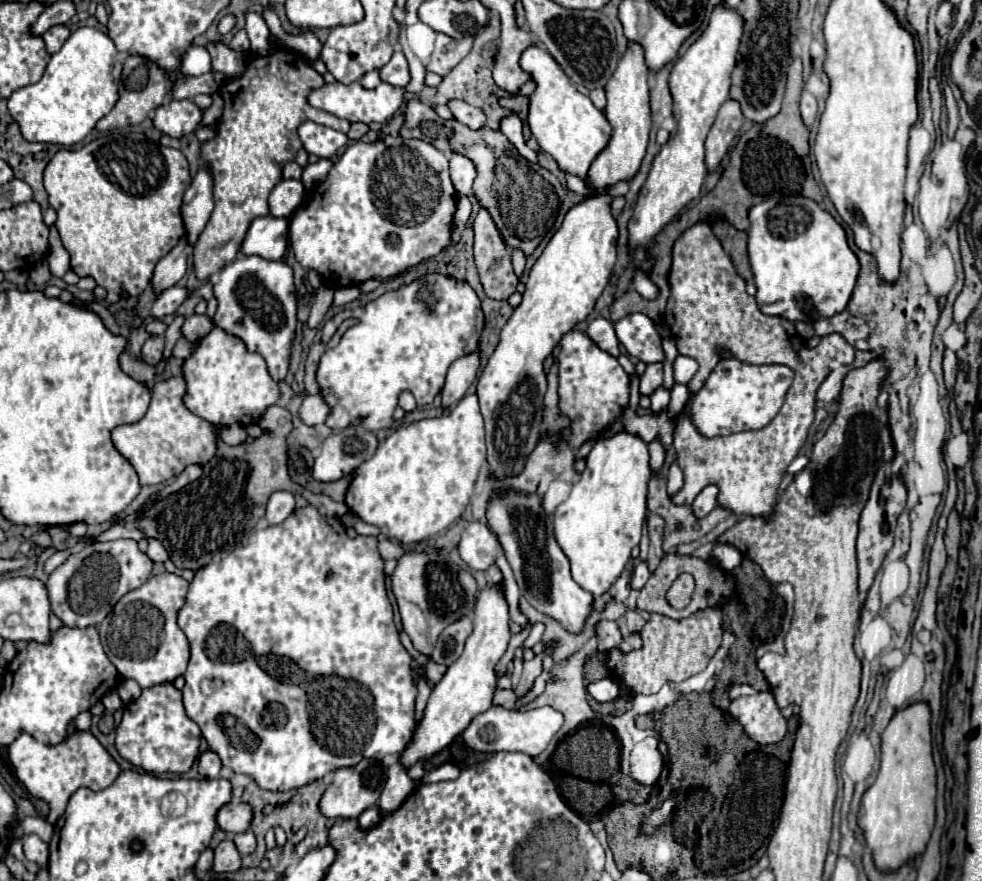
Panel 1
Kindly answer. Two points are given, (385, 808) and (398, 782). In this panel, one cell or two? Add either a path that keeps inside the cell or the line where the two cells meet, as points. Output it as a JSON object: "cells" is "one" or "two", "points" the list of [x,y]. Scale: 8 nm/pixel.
{"cells":"one","points":[[397,797]]}

